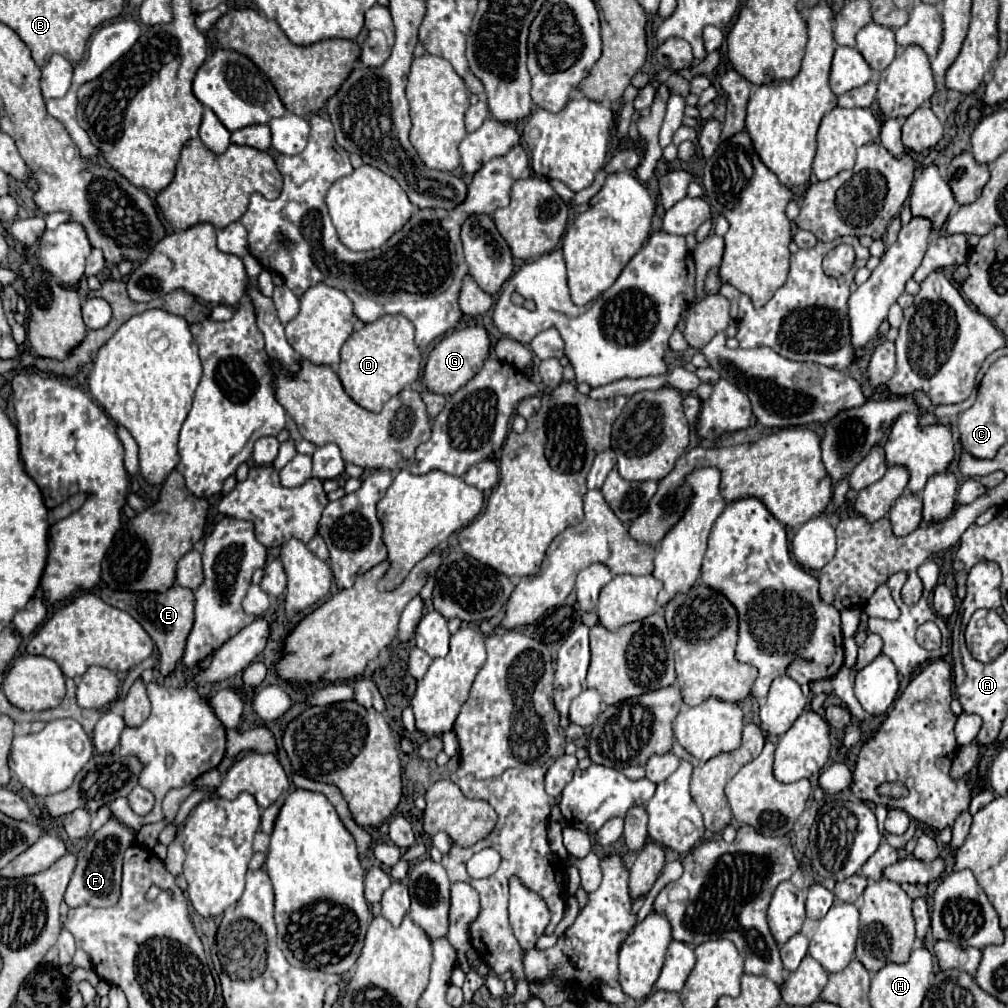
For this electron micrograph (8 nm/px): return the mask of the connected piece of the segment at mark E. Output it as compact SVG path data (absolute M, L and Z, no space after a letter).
M173 584L167 592L159 594L159 592L121 592L121 590L111 590L107 586L99 588L99 598L119 610L129 612L143 628L145 632L153 638L153 642L159 648L159 668L161 674L167 676L175 664L181 660L183 656L183 648L185 648L185 640L191 632L191 624L193 624L193 592L189 588L181 588L179 584Z

